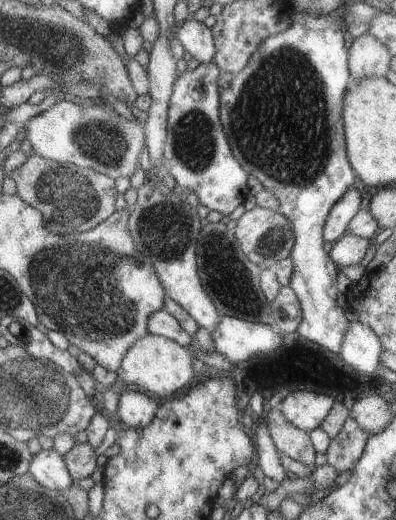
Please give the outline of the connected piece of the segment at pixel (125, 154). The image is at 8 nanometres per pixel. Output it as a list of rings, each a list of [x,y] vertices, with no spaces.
[[[61,99],[48,110],[28,120],[26,139],[35,153],[48,160],[73,164],[80,168],[93,168],[107,177],[127,177],[138,164],[138,154],[145,145],[144,129],[134,119],[127,121],[110,105]]]

